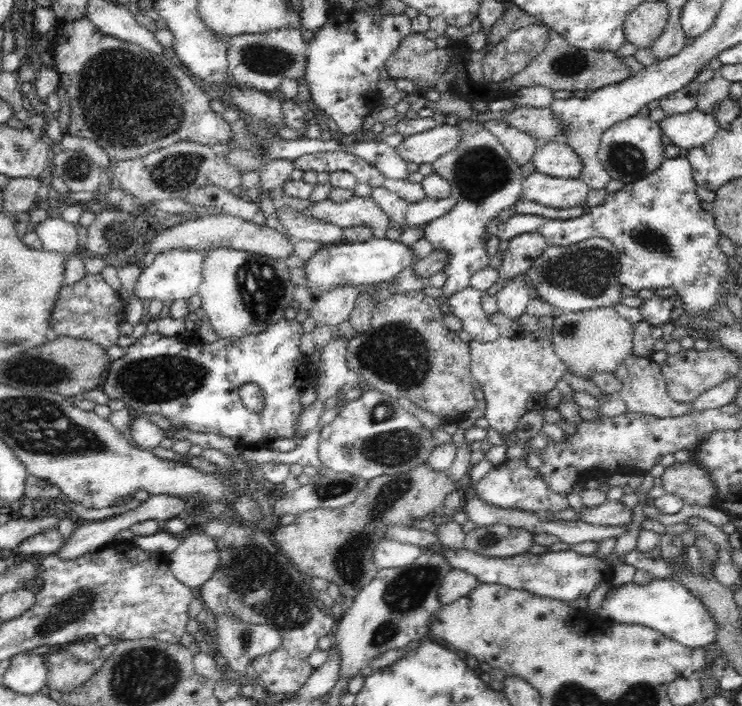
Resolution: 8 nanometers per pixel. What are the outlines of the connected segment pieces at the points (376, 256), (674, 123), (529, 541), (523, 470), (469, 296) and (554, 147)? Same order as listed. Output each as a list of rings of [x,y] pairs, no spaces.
[[[372,237],[367,241],[325,245],[303,264],[304,272],[306,272],[305,286],[308,287],[308,291],[311,290],[316,295],[328,292],[336,286],[346,286],[346,284],[370,287],[378,282],[395,278],[399,272],[412,266],[417,260],[408,246],[387,238]]]
[[[700,110],[668,116],[659,124],[667,143],[678,148],[693,149],[710,142],[719,132],[720,125],[713,115]]]
[[[500,524],[478,526],[465,534],[465,548],[489,558],[508,558],[524,554],[534,544],[534,534],[522,528]]]
[[[525,458],[506,459],[504,463],[495,466],[476,484],[475,492],[477,497],[490,506],[496,508],[511,508],[512,510],[524,510],[535,512],[562,512],[569,508],[566,494],[552,492],[543,481],[543,476],[537,469],[530,469],[525,463]]]
[[[468,286],[448,298],[449,312],[462,320],[463,330],[473,340],[496,341],[500,337],[500,332],[482,310],[481,300],[483,295],[482,292]]]
[[[555,140],[546,144],[538,144],[531,162],[536,172],[555,178],[576,180],[582,170],[581,160],[570,146],[560,144]]]

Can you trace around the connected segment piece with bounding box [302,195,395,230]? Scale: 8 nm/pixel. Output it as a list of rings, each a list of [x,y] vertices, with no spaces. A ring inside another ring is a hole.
[[[352,196],[346,202],[338,203],[327,200],[310,203],[309,209],[302,213],[327,223],[335,224],[341,229],[350,226],[369,226],[388,230],[395,224],[375,201],[370,198]]]

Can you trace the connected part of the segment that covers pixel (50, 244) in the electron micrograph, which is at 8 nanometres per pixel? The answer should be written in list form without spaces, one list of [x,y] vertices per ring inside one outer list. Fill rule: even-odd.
[[[49,216],[35,226],[35,232],[44,249],[68,254],[78,251],[78,228],[75,224],[62,220],[62,217]]]

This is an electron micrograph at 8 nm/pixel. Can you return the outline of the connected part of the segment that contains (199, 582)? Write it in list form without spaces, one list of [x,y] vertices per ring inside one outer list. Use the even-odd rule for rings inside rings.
[[[198,527],[182,539],[172,553],[166,554],[176,580],[195,593],[200,590],[220,566],[218,543]]]

